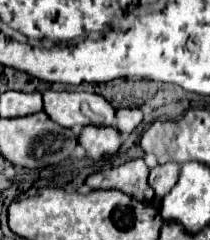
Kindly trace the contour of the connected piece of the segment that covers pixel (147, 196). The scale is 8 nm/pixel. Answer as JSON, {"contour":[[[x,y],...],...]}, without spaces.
{"contour":[[[137,158],[137,160],[129,160],[129,162],[121,164],[119,168],[91,174],[87,178],[87,186],[91,186],[93,190],[115,188],[115,190],[121,190],[121,192],[133,196],[135,200],[151,202],[155,194],[147,182],[147,176],[149,176],[149,168],[145,164],[145,160]]]}

